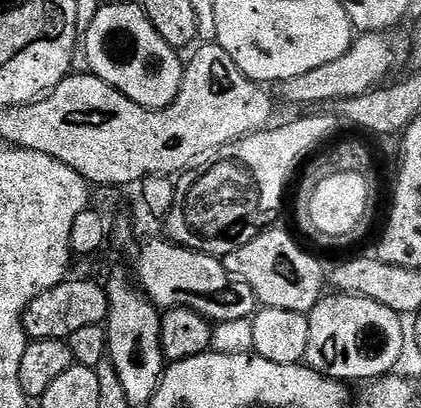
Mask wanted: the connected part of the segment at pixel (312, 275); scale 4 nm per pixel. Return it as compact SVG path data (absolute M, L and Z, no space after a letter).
M273 226L223 258L226 270L232 276L246 282L255 292L257 301L263 306L274 309L294 310L296 313L311 312L324 296L326 270L280 226Z

